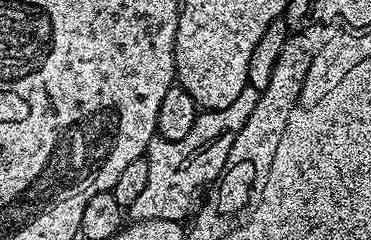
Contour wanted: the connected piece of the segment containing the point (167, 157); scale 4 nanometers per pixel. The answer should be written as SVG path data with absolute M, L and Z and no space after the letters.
M247 83L244 91L240 91L239 97L228 103L228 107L199 112L196 123L192 123L192 131L188 131L184 139L151 141L144 154L148 163L148 184L145 185L144 192L136 198L136 203L128 207L129 216L131 213L130 217L135 222L154 219L185 222L192 193L201 185L206 187L217 182L222 176L222 169L226 167L231 151L229 138L238 134L244 123L248 123L248 115L256 111L259 92L259 89Z

